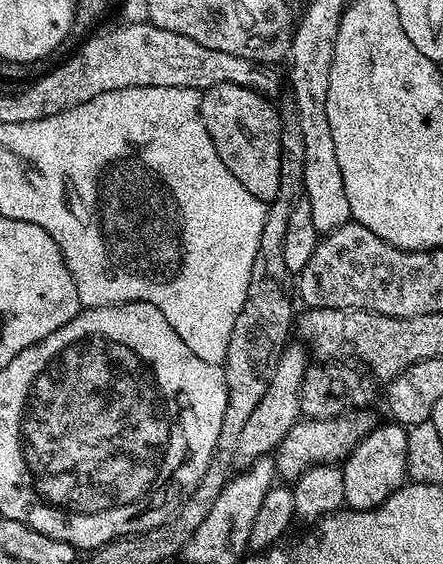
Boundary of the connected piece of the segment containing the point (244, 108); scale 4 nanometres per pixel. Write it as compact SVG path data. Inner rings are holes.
M219 83L216 87L208 87L206 91L202 92L197 108L199 117L217 149L221 161L225 161L225 169L229 169L229 173L233 173L233 177L237 177L237 181L241 181L241 185L245 185L245 189L249 189L249 193L253 193L253 197L262 199L266 204L271 204L277 195L281 168L279 164L281 122L279 123L278 113L271 108L271 103L270 98L261 96L256 91L250 91L232 83Z

